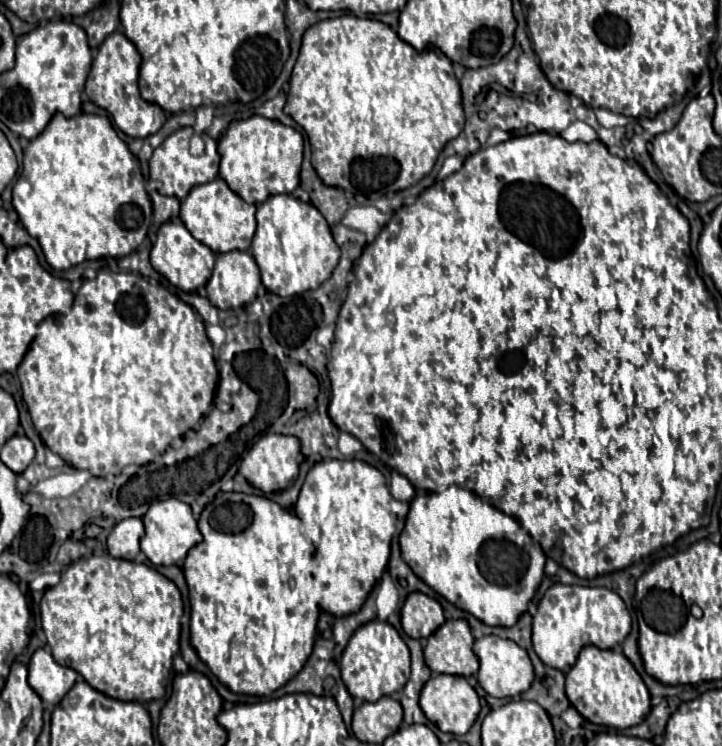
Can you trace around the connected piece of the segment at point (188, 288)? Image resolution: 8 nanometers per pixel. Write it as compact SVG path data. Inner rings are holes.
M165 222L159 228L157 240L155 240L153 250L151 250L151 264L173 286L177 286L177 288L181 288L185 292L195 292L199 286L203 286L209 280L213 264L215 264L215 252L209 246L195 240L191 236L191 232L185 228L185 224Z

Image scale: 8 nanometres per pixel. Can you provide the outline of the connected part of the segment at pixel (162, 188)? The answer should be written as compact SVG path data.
M179 128L177 132L173 132L159 148L155 148L151 160L149 160L149 168L151 168L151 180L155 180L159 184L159 192L167 194L167 196L177 196L179 200L183 200L187 196L187 192L197 186L197 184L205 184L217 178L219 172L219 152L217 152L217 142L213 138L209 138L207 134L203 134L205 140L205 152L201 156L193 156L189 154L189 140L193 136L193 128Z

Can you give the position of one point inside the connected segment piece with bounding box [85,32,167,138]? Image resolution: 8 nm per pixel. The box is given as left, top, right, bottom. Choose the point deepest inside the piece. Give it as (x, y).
(112, 84)

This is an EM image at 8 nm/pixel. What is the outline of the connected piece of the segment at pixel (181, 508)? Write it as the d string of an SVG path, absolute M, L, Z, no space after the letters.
M177 498L153 502L149 506L147 514L143 516L143 524L145 524L145 538L141 540L141 550L155 566L171 566L171 564L183 562L189 548L193 548L195 544L199 544L203 540L189 504L185 504Z

